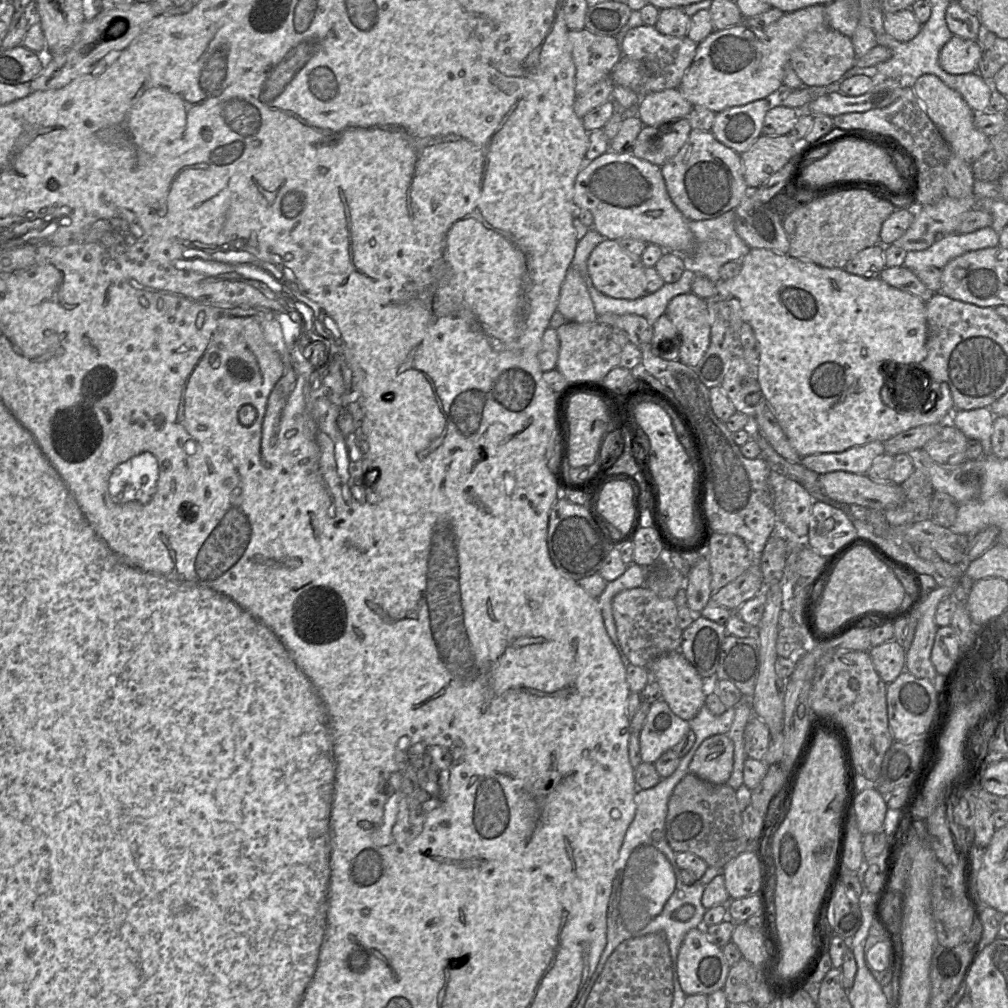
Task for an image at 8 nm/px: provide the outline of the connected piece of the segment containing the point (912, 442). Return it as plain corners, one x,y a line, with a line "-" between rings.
944,424
921,425
899,433
885,442
885,453
895,456
907,454
914,449
922,449
932,439

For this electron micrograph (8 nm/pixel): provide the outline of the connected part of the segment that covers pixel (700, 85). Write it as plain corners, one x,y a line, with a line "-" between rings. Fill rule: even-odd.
812,5
784,13
776,22
763,28
741,22
723,30
714,30
698,44
693,62
678,89
693,106
707,108
714,113
773,98
784,86
783,77
793,50
810,32
826,25
825,5

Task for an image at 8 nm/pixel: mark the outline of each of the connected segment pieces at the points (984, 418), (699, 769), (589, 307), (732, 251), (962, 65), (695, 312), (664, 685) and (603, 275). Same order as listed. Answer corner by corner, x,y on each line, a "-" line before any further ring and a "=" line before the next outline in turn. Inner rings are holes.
990,408
954,411
946,423
957,427
968,439
980,441
983,455
991,454
994,415
=
726,734
706,738
696,750
689,773
713,784
726,784
733,769
733,741
=
572,266
560,288
557,310
567,322
591,323
597,315
584,279
=
735,209
714,219
688,221
688,225
694,236
694,250
684,255
684,270
703,275
714,283
721,281
719,271
725,263
740,261
750,249
735,231
=
953,35
939,54
939,65
947,73
962,75
978,71
982,59
979,40
963,39
=
690,292
673,297
665,313
680,336
678,360
694,368
710,344
712,326
710,307
705,299
=
672,651
656,659
649,668
650,680
658,683
664,700
678,717
689,721
705,705
706,690
711,681
703,680
680,651
=
605,239
591,252
587,262
588,273
596,289
606,296
633,300
646,293
646,277
640,257
630,255
616,239

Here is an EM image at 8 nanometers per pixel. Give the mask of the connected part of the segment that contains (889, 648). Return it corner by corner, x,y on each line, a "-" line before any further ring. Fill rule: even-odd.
895,639
871,647
869,655
875,670
886,683
892,683
905,670
905,650

